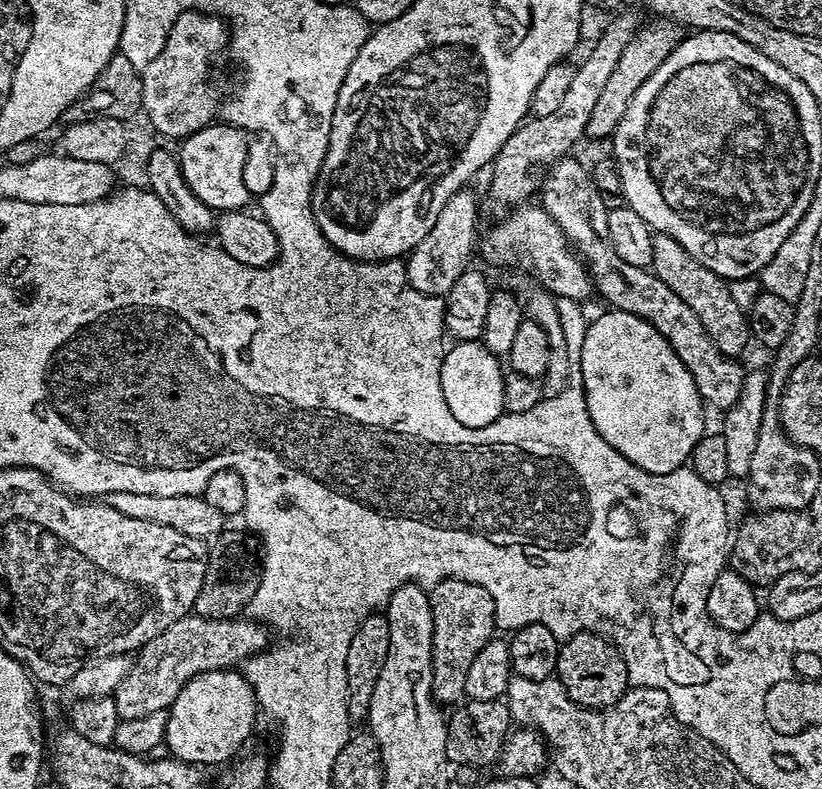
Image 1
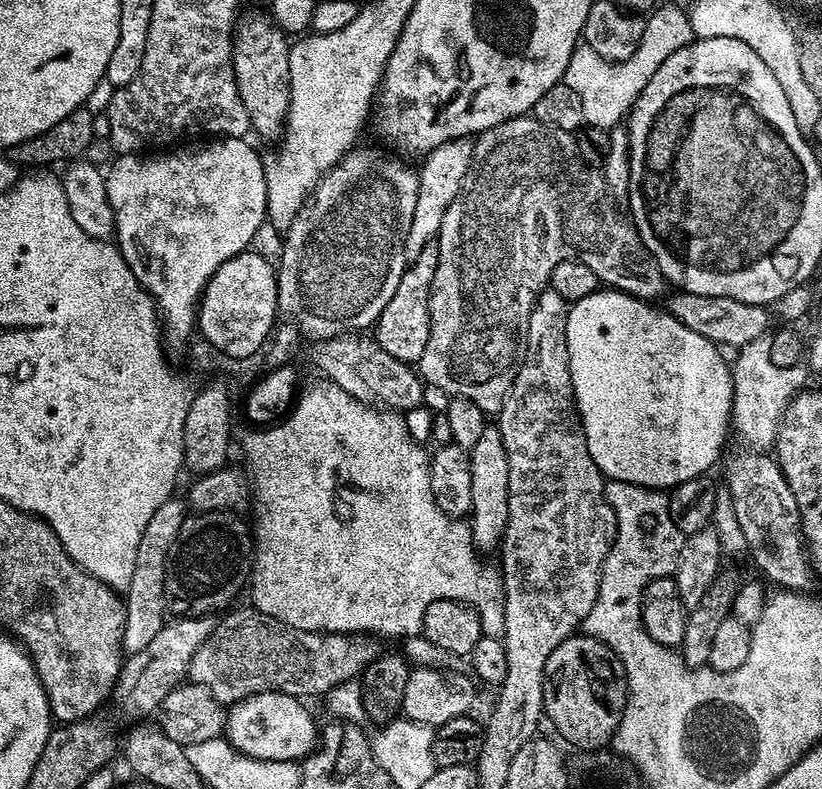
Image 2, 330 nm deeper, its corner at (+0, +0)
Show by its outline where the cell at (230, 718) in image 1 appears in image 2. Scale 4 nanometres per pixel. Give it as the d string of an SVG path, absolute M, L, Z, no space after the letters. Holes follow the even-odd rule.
M255 692L244 700L237 700L226 712L226 738L238 751L259 760L303 761L312 756L318 744L318 726L312 721L310 713L304 709L303 699L281 692Z

